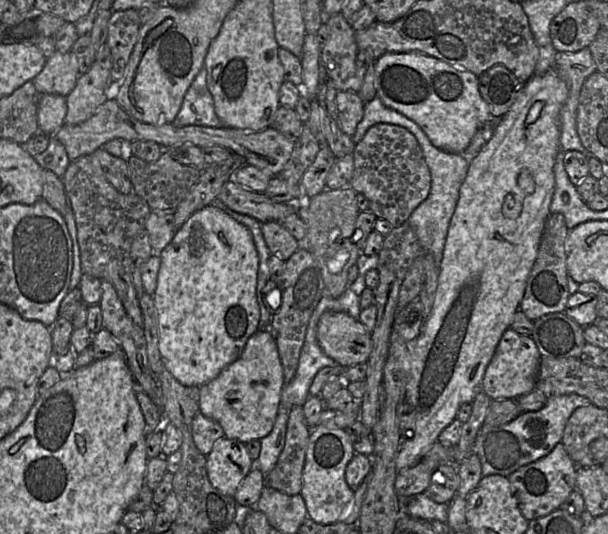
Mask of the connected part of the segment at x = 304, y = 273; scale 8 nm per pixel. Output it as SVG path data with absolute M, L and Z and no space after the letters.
M299 247L285 261L285 269L276 283L281 291L281 305L272 316L270 331L278 347L286 385L295 376L309 319L321 298L326 295L326 289L319 263L305 247Z

